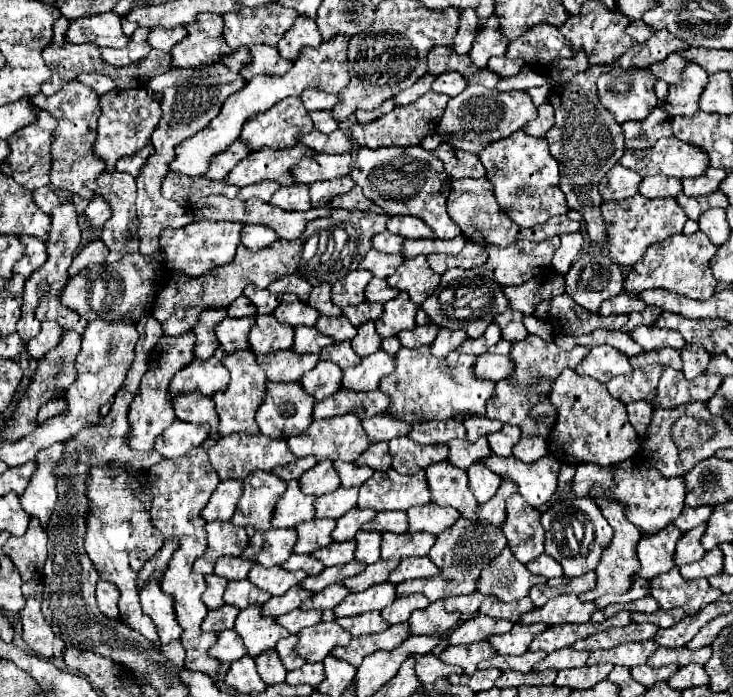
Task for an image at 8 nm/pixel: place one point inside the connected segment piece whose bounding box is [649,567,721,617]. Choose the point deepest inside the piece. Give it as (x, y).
(670, 589)

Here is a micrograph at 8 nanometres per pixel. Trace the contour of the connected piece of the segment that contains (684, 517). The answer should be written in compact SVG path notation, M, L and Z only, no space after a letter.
M685 507L685 509L681 511L681 515L673 521L673 525L675 525L681 533L685 533L685 531L689 531L689 529L705 523L705 521L709 519L711 511L713 511L713 507Z

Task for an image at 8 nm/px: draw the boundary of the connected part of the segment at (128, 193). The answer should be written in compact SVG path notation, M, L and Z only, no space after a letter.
M105 171L105 175L97 177L97 183L93 183L93 191L95 195L101 195L103 199L107 199L107 203L111 205L111 219L105 223L103 231L101 231L101 241L105 243L105 247L109 249L111 257L125 257L127 253L137 253L139 251L139 235L137 235L137 215L135 215L135 179L129 173L109 173Z

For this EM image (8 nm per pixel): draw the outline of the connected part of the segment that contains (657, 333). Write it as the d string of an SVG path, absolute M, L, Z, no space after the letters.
M637 327L631 331L631 337L635 343L643 347L643 351L655 351L657 347L673 347L683 349L685 341L681 335L673 329L659 329L659 327Z

